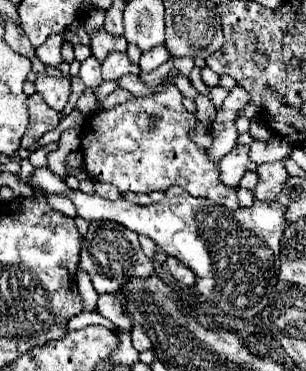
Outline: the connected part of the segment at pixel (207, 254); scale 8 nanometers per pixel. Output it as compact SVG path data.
M47 166L35 168L33 174L29 176L27 184L31 188L39 188L45 190L47 194L59 194L59 196L67 196L75 208L77 214L85 220L113 220L117 224L123 224L125 228L149 236L165 254L179 258L185 266L189 266L195 274L197 274L197 282L195 288L211 302L215 302L225 314L237 316L237 318L251 318L255 314L259 314L269 300L271 288L273 284L279 280L277 278L277 262L279 262L279 240L287 228L287 220L285 220L285 206L277 200L271 202L255 202L249 208L239 208L239 210L229 210L223 208L221 204L215 204L211 200L203 200L203 198L193 198L189 192L185 192L179 186L171 186L165 192L165 198L157 204L149 204L149 206L137 206L133 202L127 202L123 198L111 202L105 200L97 194L85 194L83 190L71 190L55 172L51 172Z

